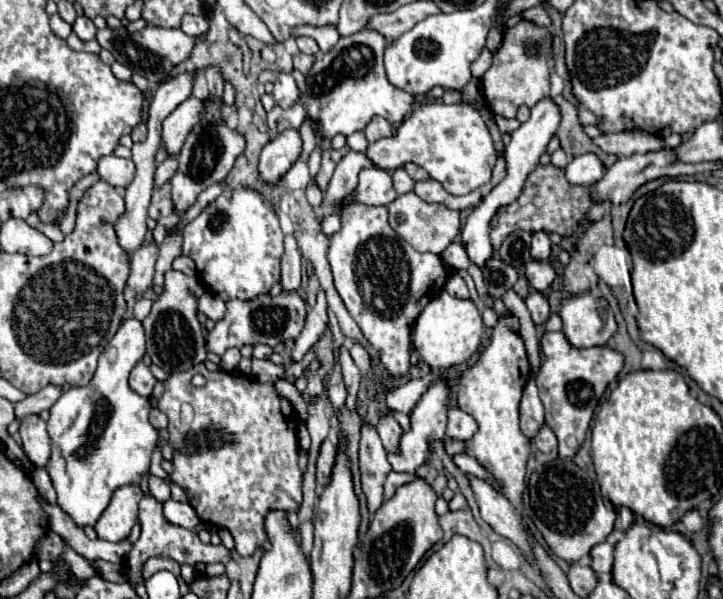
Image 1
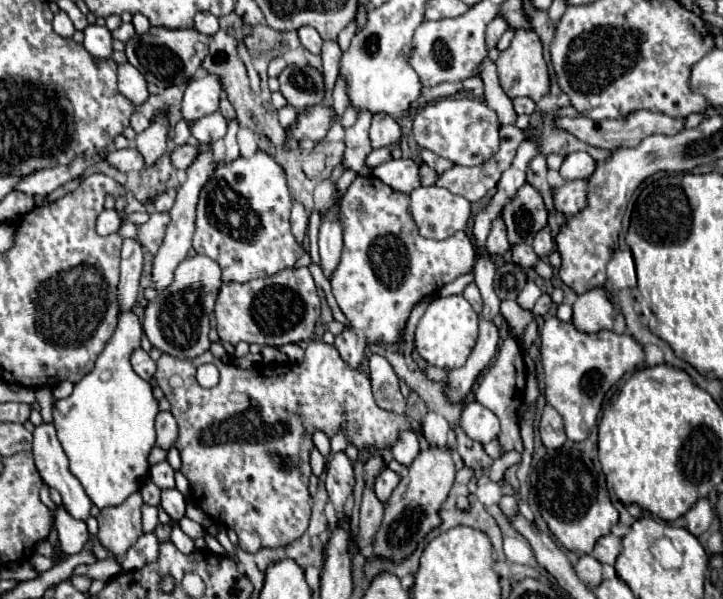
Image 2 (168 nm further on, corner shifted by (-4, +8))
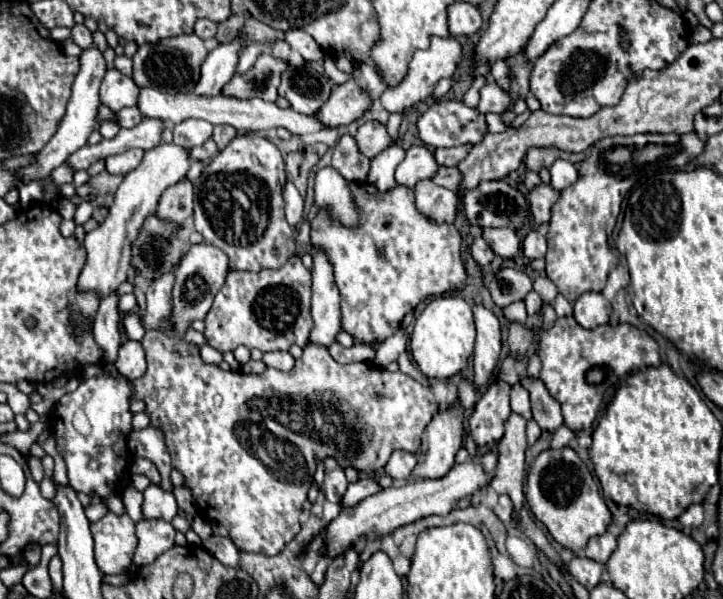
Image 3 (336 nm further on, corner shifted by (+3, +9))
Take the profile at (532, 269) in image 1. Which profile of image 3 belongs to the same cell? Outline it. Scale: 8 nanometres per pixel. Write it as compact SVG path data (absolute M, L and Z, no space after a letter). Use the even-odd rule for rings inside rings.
M481 228L485 242L501 258L511 258L519 252L519 238L509 228Z

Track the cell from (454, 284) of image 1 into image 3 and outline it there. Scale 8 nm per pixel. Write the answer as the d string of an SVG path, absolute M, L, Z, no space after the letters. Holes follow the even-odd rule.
M481 304L473 306L473 316L477 326L477 340L473 352L473 368L475 368L473 386L479 390L489 386L489 382L493 380L501 352L501 334L499 334L499 320L485 306Z

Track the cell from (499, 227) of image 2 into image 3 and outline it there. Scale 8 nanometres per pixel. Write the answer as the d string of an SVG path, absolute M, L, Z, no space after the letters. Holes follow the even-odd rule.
M477 236L477 238L475 238L475 242L473 242L473 246L471 246L471 256L475 258L475 262L477 262L479 266L487 266L487 264L495 258L493 250L491 250L489 244L483 240L483 236Z

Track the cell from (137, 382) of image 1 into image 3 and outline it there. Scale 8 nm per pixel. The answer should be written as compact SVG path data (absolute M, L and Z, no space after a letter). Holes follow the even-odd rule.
M127 340L121 348L119 348L119 356L115 362L115 368L119 370L121 376L135 380L139 376L145 374L145 352L143 346L139 342Z

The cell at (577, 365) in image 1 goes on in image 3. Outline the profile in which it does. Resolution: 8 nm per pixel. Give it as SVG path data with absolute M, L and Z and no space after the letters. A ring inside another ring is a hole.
M571 316L559 318L551 330L541 332L537 352L543 362L539 378L545 382L551 396L559 400L565 424L571 430L591 428L601 408L607 380L619 380L635 368L663 364L659 346L647 332L631 324L603 324L595 330L585 330L579 328Z

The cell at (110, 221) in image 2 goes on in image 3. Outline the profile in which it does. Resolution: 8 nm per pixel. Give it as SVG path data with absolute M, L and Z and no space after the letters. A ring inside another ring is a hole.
M171 142L147 150L139 168L133 168L131 172L125 174L121 186L115 192L115 202L109 206L107 220L85 236L87 262L79 274L79 282L77 282L79 292L95 292L99 298L105 298L111 292L115 292L121 282L125 282L127 270L131 268L129 264L131 242L137 238L139 226L149 214L155 212L161 194L169 186L177 184L187 174L189 166L191 166L189 150Z

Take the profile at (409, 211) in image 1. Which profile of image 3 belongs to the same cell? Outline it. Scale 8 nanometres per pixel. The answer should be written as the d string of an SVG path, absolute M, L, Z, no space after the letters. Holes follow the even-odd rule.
M419 180L419 184L415 186L415 198L417 210L429 216L431 220L449 224L455 222L459 198L451 190L437 186L433 180Z

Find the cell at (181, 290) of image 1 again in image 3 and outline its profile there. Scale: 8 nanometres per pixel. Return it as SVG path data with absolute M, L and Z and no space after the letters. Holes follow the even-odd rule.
M193 244L189 252L183 256L177 272L175 272L175 286L173 286L173 326L177 334L183 334L191 320L203 320L211 308L211 302L219 288L225 284L225 276L229 272L227 254L221 248L211 244Z

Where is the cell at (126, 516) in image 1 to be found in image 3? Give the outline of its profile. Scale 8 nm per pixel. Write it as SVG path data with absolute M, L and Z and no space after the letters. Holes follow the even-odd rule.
M109 512L97 522L91 522L91 532L95 540L95 562L103 574L121 574L133 562L133 552L137 548L135 522L123 514L117 516Z

